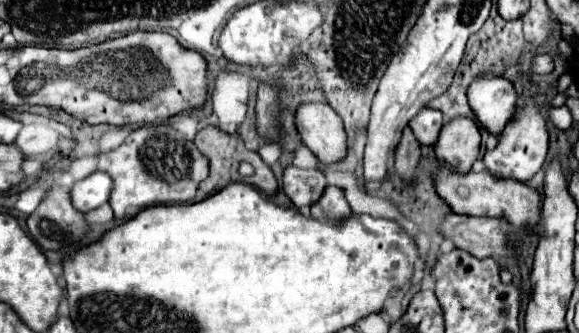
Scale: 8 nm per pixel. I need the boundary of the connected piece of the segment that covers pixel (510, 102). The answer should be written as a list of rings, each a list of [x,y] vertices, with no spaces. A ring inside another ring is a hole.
[[[480,74],[468,88],[468,104],[480,124],[492,134],[500,134],[516,112],[518,96],[504,76]]]

